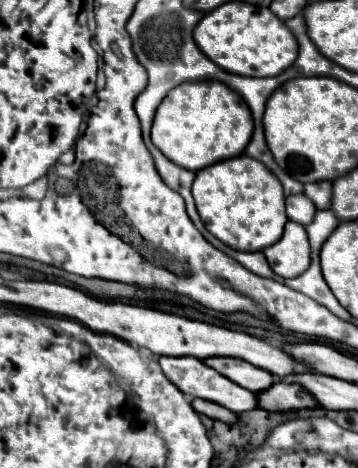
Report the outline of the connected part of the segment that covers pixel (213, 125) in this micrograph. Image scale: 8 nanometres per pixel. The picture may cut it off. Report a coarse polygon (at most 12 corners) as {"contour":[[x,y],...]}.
{"contour":[[222,82],[170,90],[154,146],[200,170],[252,136],[244,100]]}

